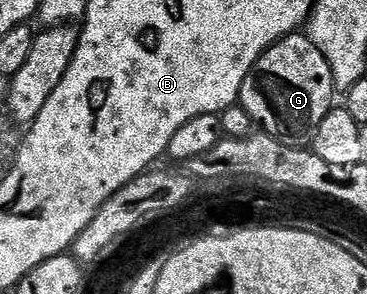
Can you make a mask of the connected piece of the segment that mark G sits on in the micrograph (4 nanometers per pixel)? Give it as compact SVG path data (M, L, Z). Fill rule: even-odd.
M295 32L265 50L242 85L240 105L265 133L290 146L313 143L324 116L335 109L332 68L324 53L305 33Z

